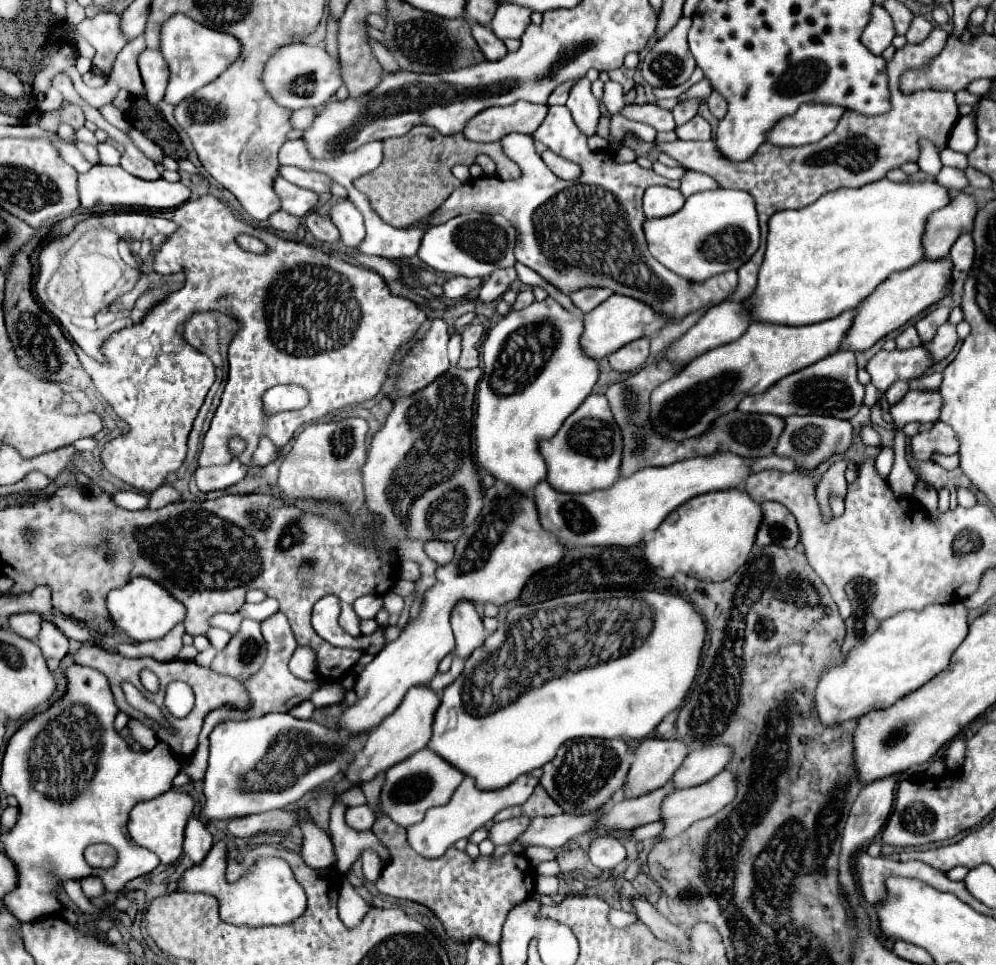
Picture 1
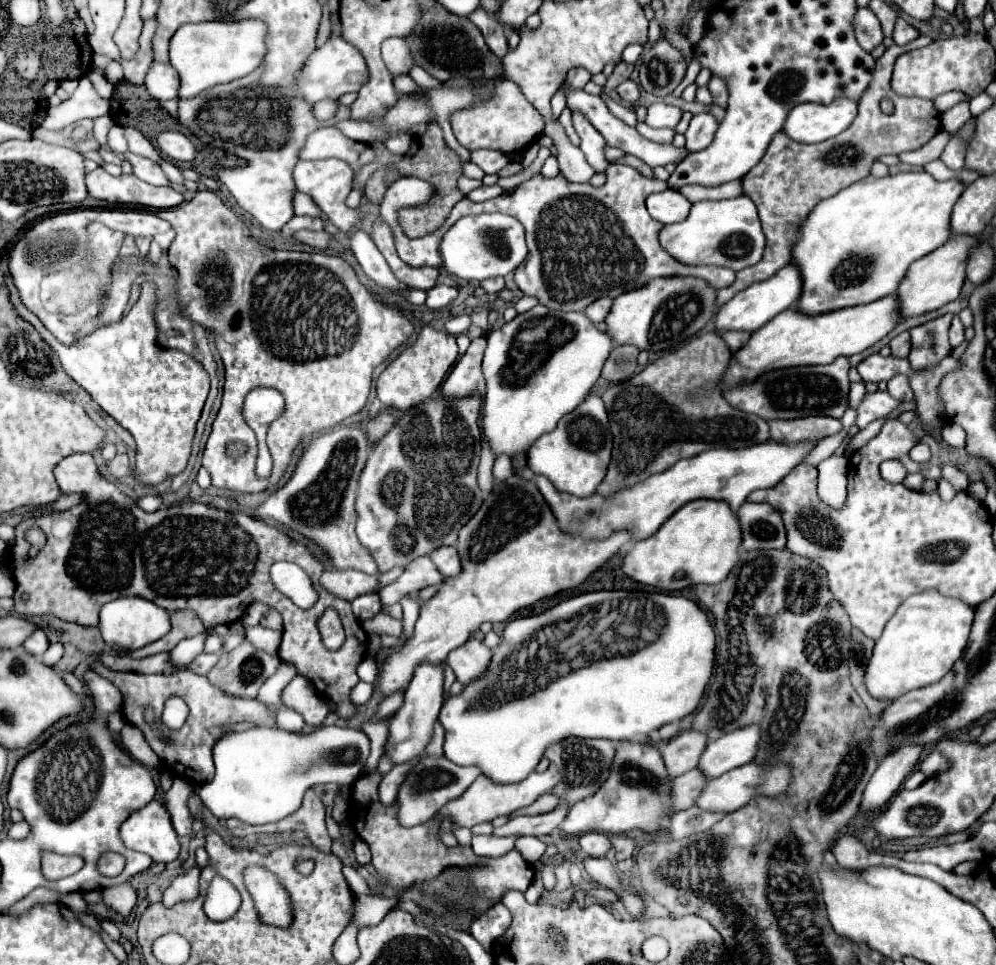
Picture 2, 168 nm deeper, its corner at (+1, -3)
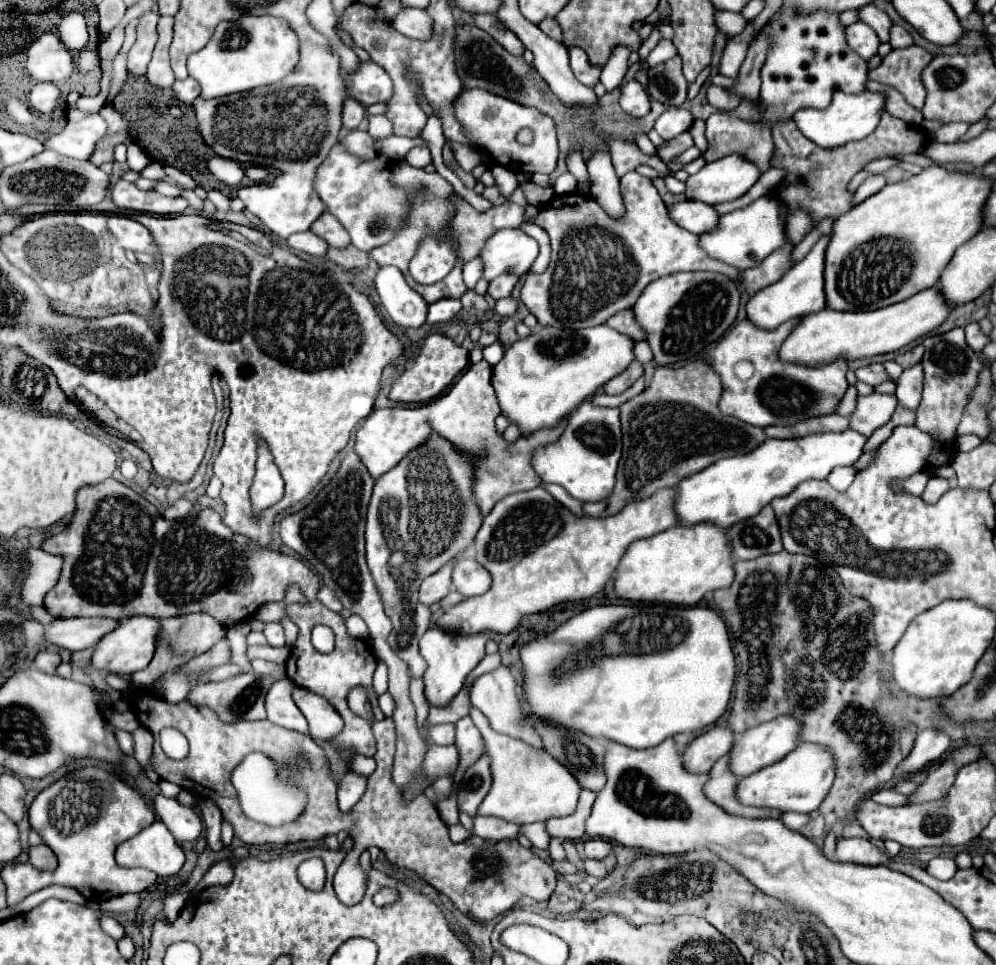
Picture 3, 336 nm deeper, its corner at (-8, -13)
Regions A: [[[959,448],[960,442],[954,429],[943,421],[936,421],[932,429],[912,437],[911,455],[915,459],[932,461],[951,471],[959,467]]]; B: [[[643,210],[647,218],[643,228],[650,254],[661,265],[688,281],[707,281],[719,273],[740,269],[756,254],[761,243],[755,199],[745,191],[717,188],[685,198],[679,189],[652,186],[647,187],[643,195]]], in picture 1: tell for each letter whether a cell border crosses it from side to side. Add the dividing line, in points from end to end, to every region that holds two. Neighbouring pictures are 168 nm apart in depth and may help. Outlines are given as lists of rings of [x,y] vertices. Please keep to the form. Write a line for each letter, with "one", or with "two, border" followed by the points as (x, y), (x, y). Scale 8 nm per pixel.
A: two, border (957, 453), (954, 452), (946, 455), (939, 452), (935, 453), (930, 458), (931, 460)
B: two, border (686, 198), (683, 205), (676, 212), (663, 217), (647, 219)

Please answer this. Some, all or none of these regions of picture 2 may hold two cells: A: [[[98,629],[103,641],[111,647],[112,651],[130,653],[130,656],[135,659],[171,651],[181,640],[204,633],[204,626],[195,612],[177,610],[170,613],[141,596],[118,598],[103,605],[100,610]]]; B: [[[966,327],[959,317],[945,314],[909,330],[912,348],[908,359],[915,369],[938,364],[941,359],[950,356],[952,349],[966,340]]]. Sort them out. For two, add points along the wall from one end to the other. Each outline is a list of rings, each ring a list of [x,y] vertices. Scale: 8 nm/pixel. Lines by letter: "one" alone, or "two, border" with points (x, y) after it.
A: two, border (170, 613), (171, 627), (169, 631), (158, 639), (134, 649), (130, 653)
B: two, border (954, 315), (947, 330), (947, 338), (951, 349)

